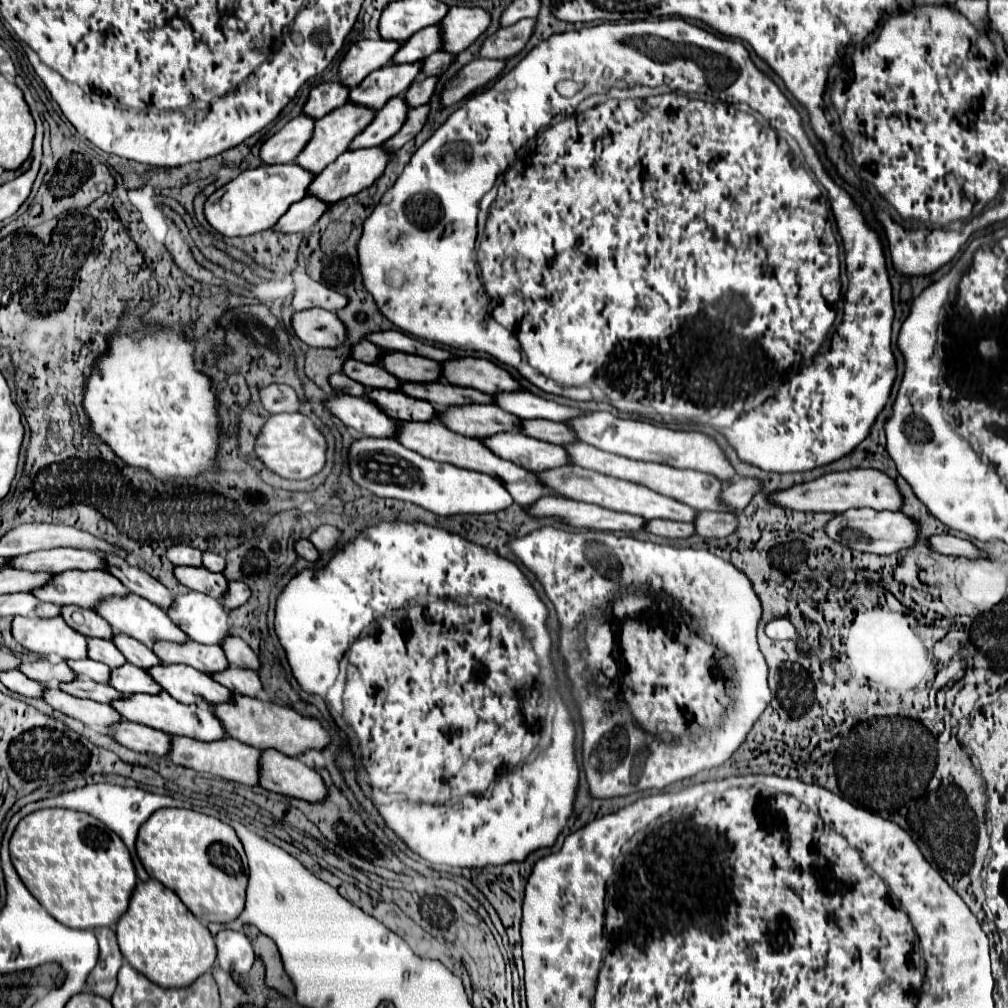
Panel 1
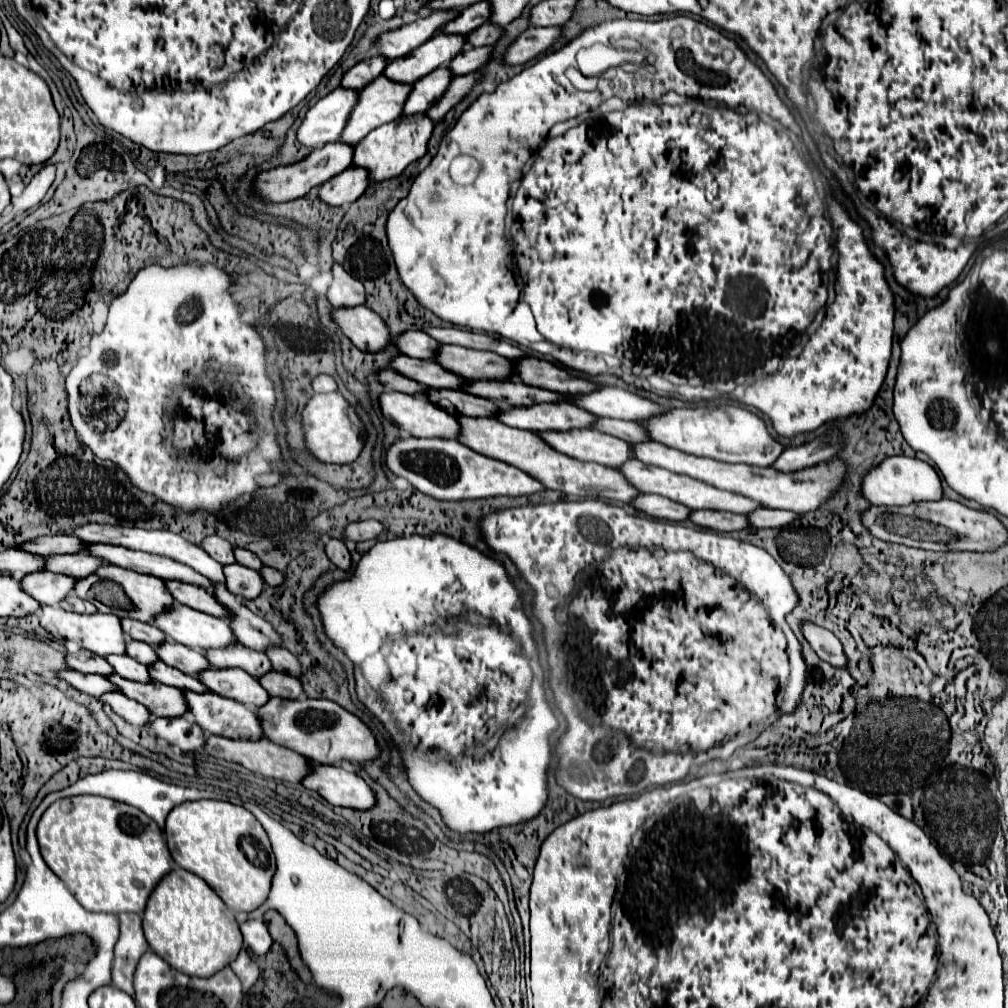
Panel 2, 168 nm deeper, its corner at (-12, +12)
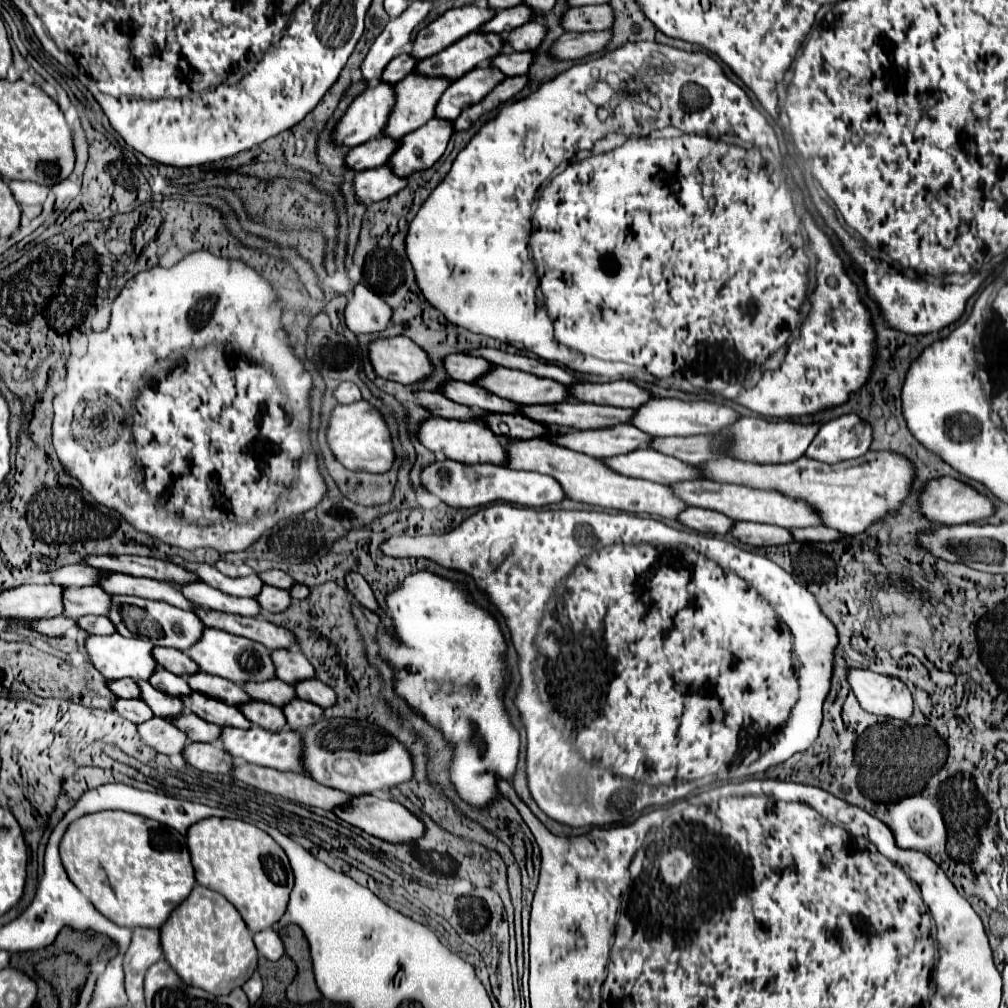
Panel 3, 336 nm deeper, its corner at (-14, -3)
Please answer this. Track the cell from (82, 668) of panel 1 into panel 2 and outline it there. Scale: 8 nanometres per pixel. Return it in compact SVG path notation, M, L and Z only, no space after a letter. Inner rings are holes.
M105 656L105 660L115 668L115 674L119 674L125 680L151 682L147 668L137 660L133 660L131 656Z

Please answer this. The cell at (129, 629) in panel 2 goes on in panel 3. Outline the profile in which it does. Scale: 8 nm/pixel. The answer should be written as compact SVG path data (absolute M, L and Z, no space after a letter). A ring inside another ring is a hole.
M155 647L153 649L155 659L159 661L161 667L165 667L167 671L175 673L175 675L191 675L191 673L199 673L199 665L185 653L177 651L177 649L163 649L163 647Z

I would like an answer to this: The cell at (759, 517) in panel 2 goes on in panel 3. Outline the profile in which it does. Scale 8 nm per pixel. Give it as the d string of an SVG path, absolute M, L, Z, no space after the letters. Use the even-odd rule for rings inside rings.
M807 527L807 529L791 529L797 541L839 541L845 539L845 535L841 535L841 531L835 531L831 527Z

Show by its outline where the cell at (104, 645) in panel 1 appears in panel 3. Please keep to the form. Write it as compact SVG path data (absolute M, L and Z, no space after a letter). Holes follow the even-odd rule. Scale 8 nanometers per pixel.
M165 669L153 673L153 677L149 679L149 683L155 689L159 689L163 693L169 693L169 695L175 695L175 697L183 697L183 695L191 695L193 693L191 687L187 687L187 681L183 677L173 675L173 673L165 671Z

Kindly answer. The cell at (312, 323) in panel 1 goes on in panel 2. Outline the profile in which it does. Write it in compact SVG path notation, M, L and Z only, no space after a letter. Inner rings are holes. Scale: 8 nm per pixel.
M353 306L353 308L333 308L331 320L337 328L359 348L367 352L377 352L387 344L389 330L383 320L369 310L367 306Z

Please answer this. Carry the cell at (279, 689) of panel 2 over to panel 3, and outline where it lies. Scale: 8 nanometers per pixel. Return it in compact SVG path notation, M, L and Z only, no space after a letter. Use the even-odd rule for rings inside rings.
M293 699L291 703L287 703L287 707L283 707L283 713L287 717L289 729L299 731L299 729L307 729L307 727L315 725L319 721L319 717L323 715L323 709L315 703L309 703L303 699Z

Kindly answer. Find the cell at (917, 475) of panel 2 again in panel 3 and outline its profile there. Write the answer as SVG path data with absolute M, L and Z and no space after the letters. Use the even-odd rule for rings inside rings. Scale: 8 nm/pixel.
M943 477L943 479L931 481L921 495L921 509L927 519L943 523L943 525L975 523L975 521L995 515L995 511L997 511L997 507L993 505L993 501L987 495L979 493L977 489L973 489L971 485L967 485L955 477Z

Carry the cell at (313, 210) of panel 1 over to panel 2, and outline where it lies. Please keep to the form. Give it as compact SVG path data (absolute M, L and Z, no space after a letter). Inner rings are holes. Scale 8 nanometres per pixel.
M347 168L319 186L319 200L329 206L347 206L355 202L367 186L369 178L363 168Z

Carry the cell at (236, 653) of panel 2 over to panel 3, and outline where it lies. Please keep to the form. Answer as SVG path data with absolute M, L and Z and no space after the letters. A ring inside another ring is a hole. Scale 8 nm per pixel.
M269 679L263 683L247 683L243 689L257 701L271 703L275 707L285 707L295 695L295 687L289 683L283 683L281 679Z

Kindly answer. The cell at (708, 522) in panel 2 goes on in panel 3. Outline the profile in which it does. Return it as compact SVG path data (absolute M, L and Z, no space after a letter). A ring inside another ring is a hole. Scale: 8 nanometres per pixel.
M739 521L735 523L733 531L735 537L739 537L741 541L749 543L749 545L785 545L793 541L793 535L789 529L783 527L775 527L775 525L763 525L763 523L745 523Z

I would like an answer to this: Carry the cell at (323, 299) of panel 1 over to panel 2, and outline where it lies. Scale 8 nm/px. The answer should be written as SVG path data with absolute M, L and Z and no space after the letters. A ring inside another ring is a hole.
M333 264L331 272L333 282L325 294L331 306L357 306L365 302L365 290L357 278L349 276L341 264Z

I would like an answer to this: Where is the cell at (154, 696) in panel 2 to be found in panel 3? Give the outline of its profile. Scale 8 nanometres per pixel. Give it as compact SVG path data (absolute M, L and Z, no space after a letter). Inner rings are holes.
M191 713L179 715L171 723L175 727L179 727L189 737L189 741L193 741L193 743L211 743L211 741L217 741L219 739L219 731L221 731L219 725L207 723L207 721L199 719L197 715L191 715Z

